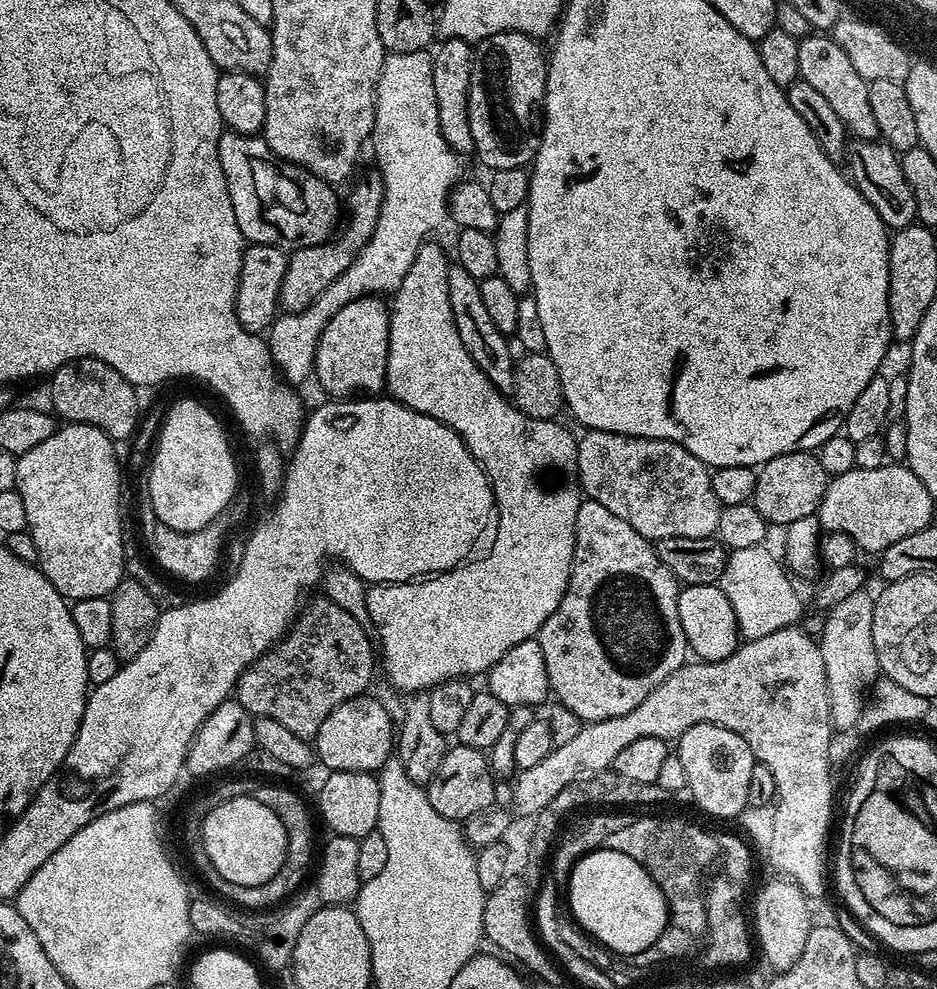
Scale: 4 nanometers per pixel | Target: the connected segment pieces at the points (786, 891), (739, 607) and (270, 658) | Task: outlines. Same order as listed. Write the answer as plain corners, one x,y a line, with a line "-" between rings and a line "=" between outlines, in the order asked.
775,878
756,896
756,926
754,922
754,940
758,952
764,955
772,970
783,970
794,966
806,950
806,938
814,927
814,919
808,913
809,897
787,878
=
746,546
746,550
731,550
728,561
721,574
718,585
729,599
730,606
734,610
734,618
737,620
737,630
744,640
757,640
766,638
766,634
774,634
774,630
791,628
801,619
800,596
796,593
793,577
786,571
785,565
779,559
776,560
767,552
764,546
=
319,599
303,605
284,637
248,667
234,689
234,699
253,718
274,718
309,742
315,741
322,722
342,702
350,702
371,689
372,675
378,672
378,656
369,629
333,600

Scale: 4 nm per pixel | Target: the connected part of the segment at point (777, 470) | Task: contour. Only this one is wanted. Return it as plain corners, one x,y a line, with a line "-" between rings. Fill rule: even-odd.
812,452
782,454
759,465
750,502
769,526
787,526
798,522
798,518
813,515
819,509
824,492
828,489
829,479
828,471
822,466
819,455

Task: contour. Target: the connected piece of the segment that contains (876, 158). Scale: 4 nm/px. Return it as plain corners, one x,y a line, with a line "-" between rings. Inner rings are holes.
853,139
846,149
847,160
847,175
862,198
866,198
866,202
878,210
878,218
882,218
885,228
895,230
917,223
914,190
910,190
910,182
906,182
906,176
902,174
899,155
889,144
879,139

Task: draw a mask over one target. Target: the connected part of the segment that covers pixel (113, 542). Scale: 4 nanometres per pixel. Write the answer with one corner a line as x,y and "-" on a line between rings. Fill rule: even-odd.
68,422
57,427
56,432
50,434
50,438
46,438
46,442
38,442
38,446
34,446
34,450
26,450
26,454
22,454
16,461
18,478
15,489
22,494
22,502
26,506
26,522
28,523
26,530
34,538
34,546
38,546
38,558
40,559
38,567
44,573
44,577
54,586
54,590
58,590
60,595
69,602
75,602
82,598
111,597
113,590
126,576
126,552
124,552
126,541
123,538
123,518
122,508
120,508
120,468
116,465
116,452
112,448
115,448
114,441
102,430
89,424

